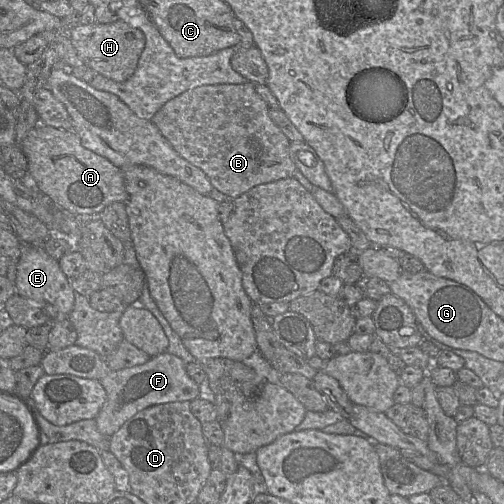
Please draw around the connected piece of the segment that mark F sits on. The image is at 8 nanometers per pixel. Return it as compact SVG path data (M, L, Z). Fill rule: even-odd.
M164 352L142 365L111 371L100 380L106 391L106 401L95 417L99 432L111 437L127 420L145 408L170 402L192 401L199 397L199 384L188 376L185 367L186 364L179 357Z

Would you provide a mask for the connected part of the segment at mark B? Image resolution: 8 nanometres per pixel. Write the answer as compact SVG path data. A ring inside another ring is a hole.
M246 82L244 84L202 85L195 87L194 89L187 90L166 102L150 120L158 127L162 135L169 141L178 154L201 168L209 178L212 186L226 194L229 198L235 199L259 184L293 177L296 171L299 171L290 156L289 139L270 118L269 106L257 93L255 84L251 82Z

